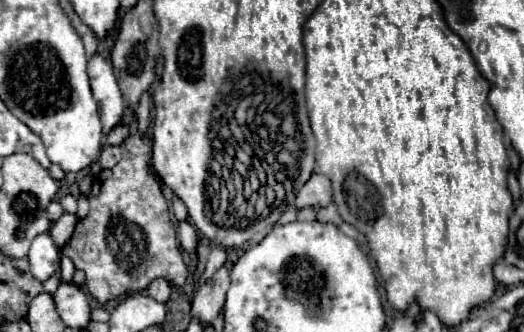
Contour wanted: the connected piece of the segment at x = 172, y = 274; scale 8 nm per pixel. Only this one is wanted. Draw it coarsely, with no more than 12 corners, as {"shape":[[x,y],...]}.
{"shape":[[150,92],[122,160],[64,244],[100,302],[182,286],[188,266],[152,148]]}

